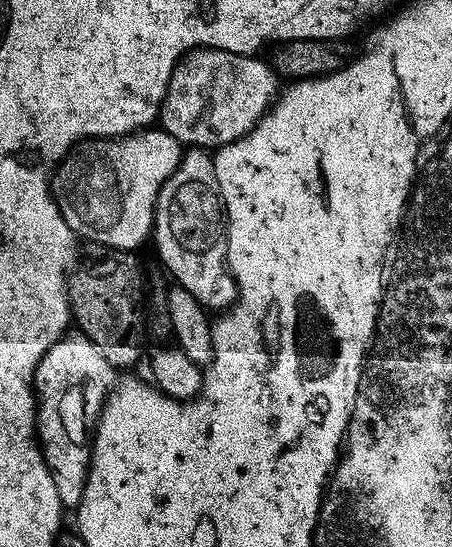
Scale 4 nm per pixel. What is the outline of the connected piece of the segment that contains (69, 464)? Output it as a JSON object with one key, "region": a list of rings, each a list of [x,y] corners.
{"region":[[[79,331],[66,332],[39,359],[39,367],[33,376],[33,391],[37,399],[37,439],[41,454],[51,471],[51,479],[55,479],[55,491],[59,491],[59,499],[66,510],[75,511],[83,499],[83,487],[89,474],[89,454],[91,438],[97,428],[97,418],[101,416],[101,408],[105,398],[109,396],[115,385],[115,370],[103,359],[103,351],[87,339]]]}

